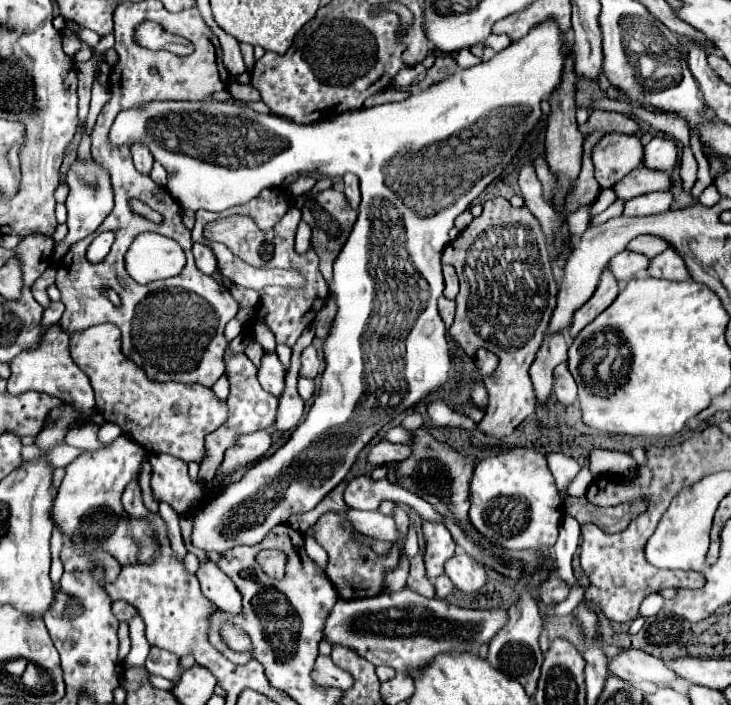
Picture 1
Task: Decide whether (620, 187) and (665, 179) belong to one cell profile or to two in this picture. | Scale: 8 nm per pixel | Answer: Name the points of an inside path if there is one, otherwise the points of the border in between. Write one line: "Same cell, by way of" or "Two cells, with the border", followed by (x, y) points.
Same cell, by way of (643, 186)

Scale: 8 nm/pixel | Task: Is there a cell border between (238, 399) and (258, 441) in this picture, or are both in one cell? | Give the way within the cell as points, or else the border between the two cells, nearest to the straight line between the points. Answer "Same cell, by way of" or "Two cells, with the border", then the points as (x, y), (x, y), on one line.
Two cells, with the border (219, 474), (218, 467), (221, 467), (223, 463), (225, 452), (230, 447), (235, 446), (243, 434), (268, 428), (270, 424)

